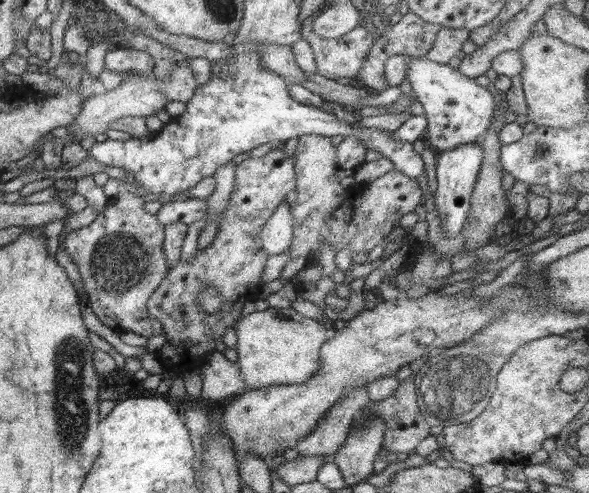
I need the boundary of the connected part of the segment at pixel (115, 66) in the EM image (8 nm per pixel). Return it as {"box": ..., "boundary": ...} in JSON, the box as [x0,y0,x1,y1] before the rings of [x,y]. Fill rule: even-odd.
{"box":[104,47,154,76],"boundary":[[[114,47],[107,52],[104,59],[104,69],[111,72],[133,72],[143,76],[154,73],[154,61],[149,53],[136,50]]]}

